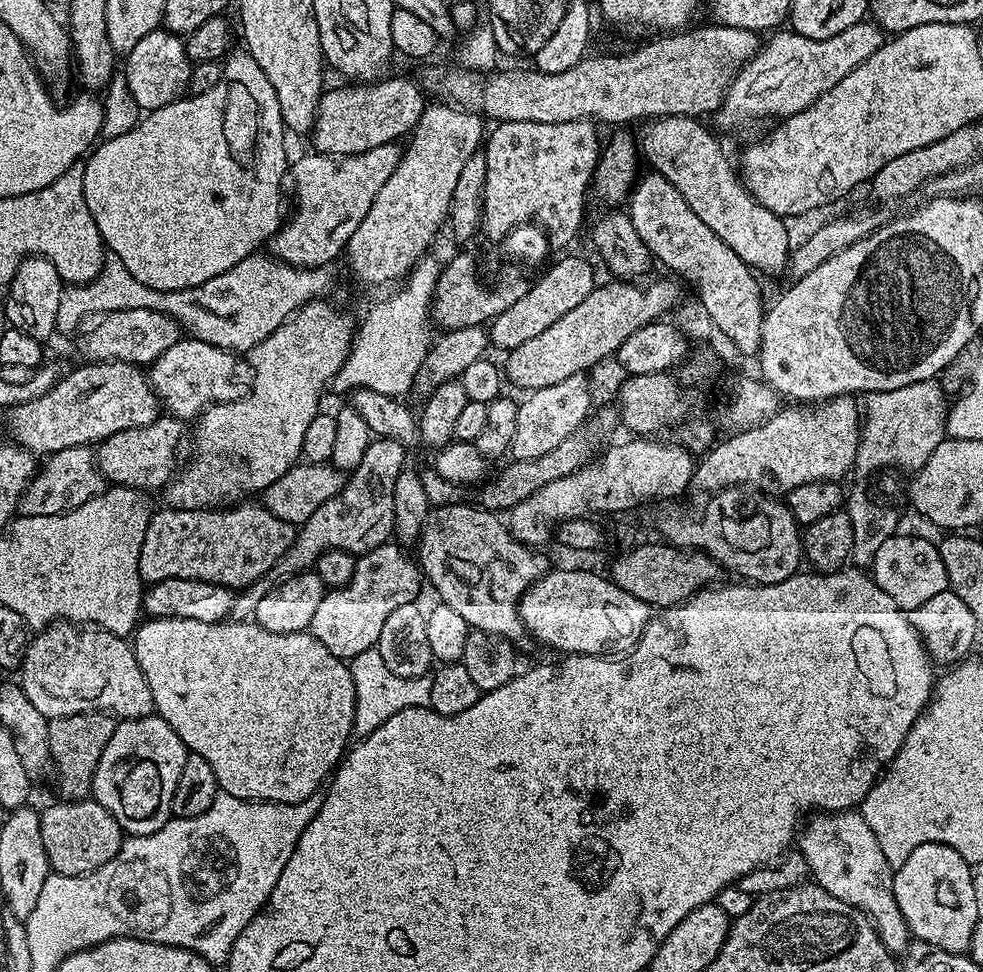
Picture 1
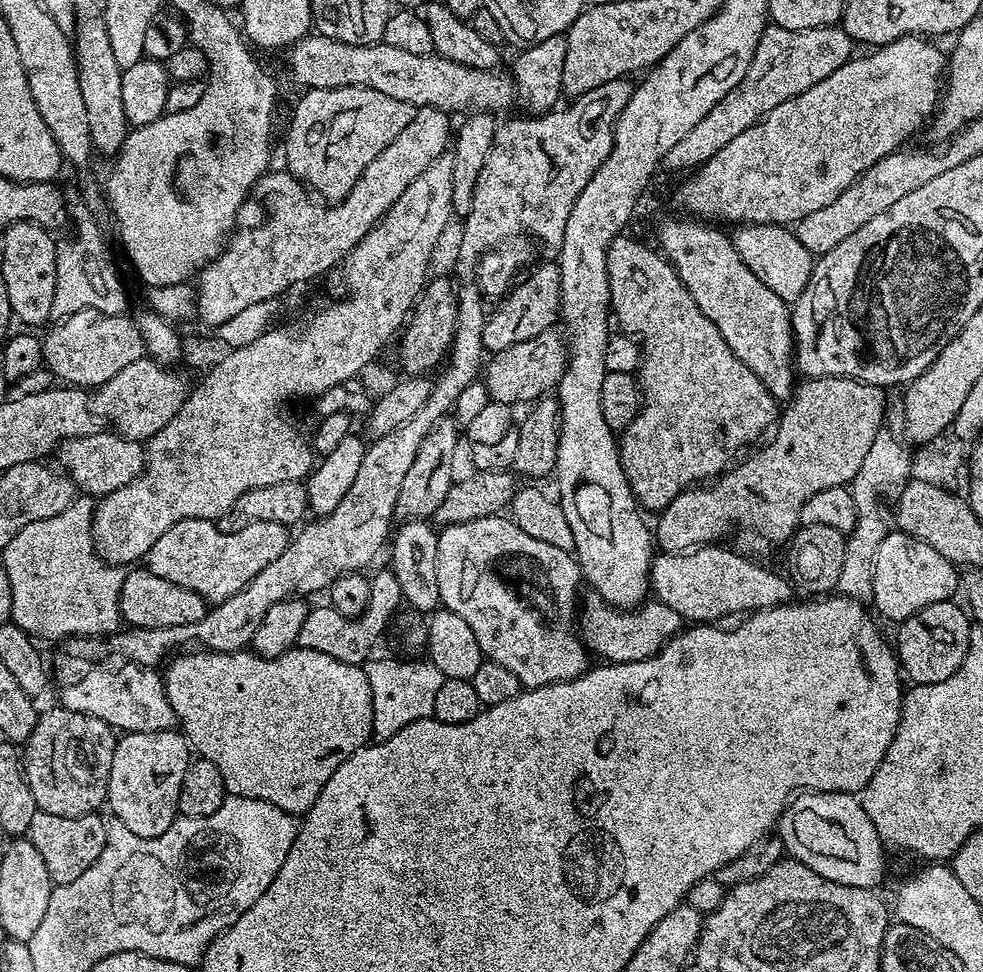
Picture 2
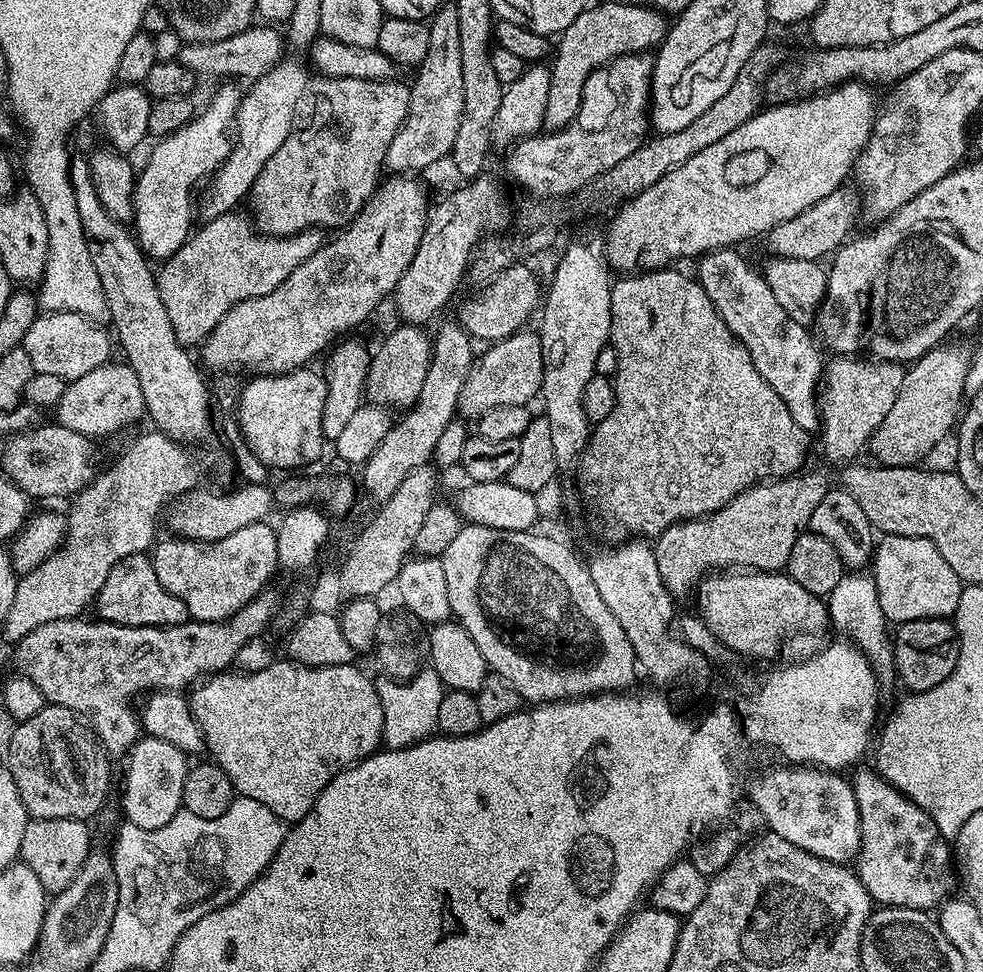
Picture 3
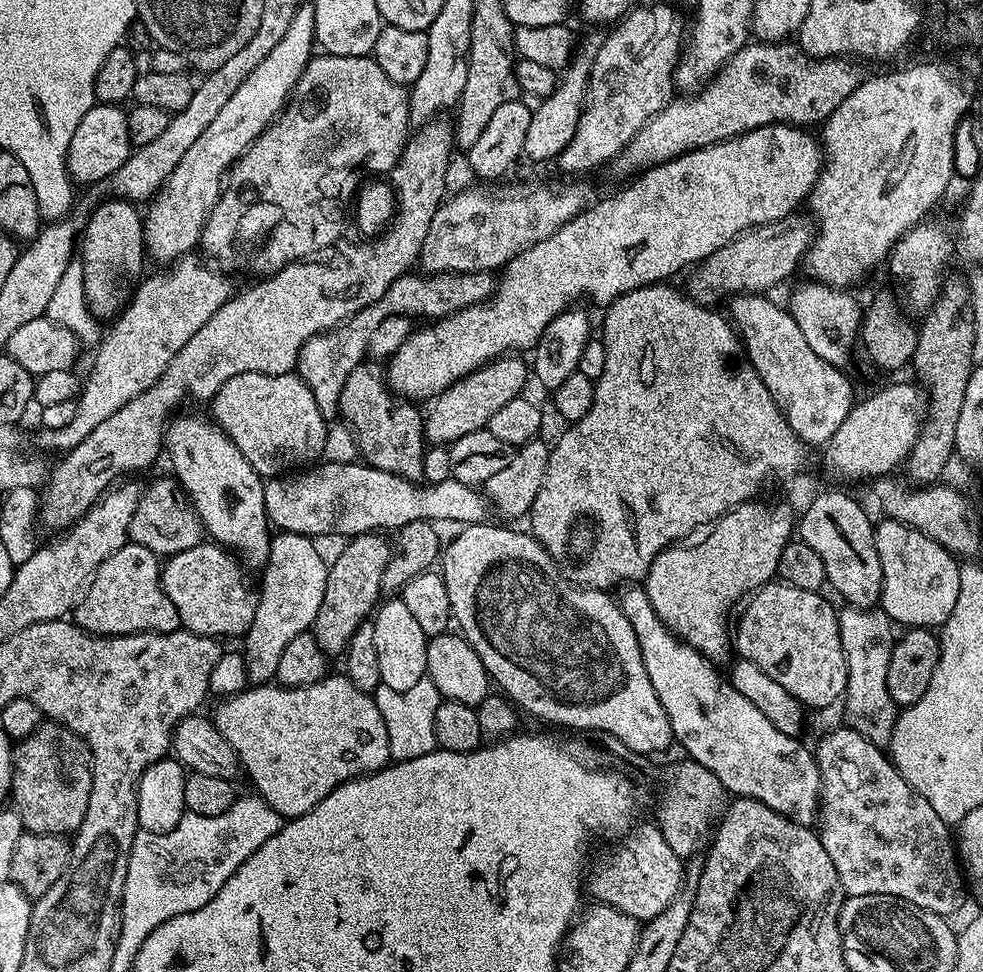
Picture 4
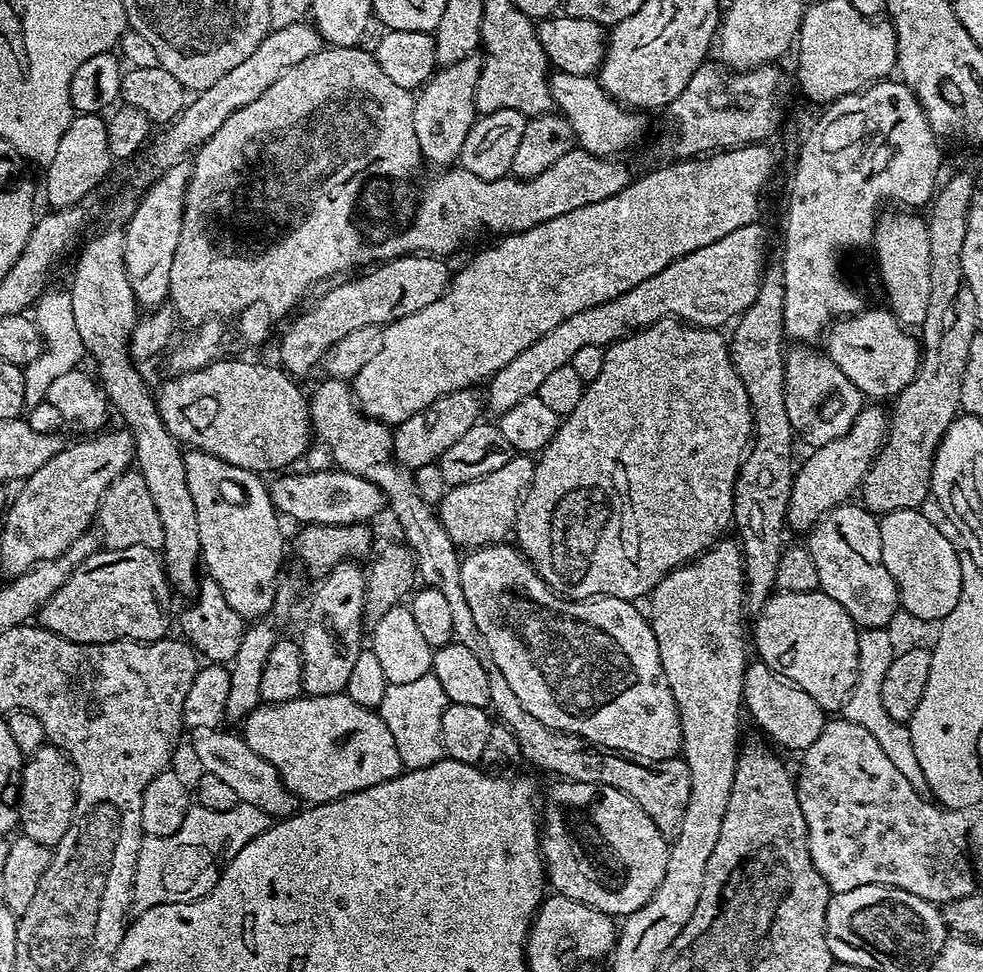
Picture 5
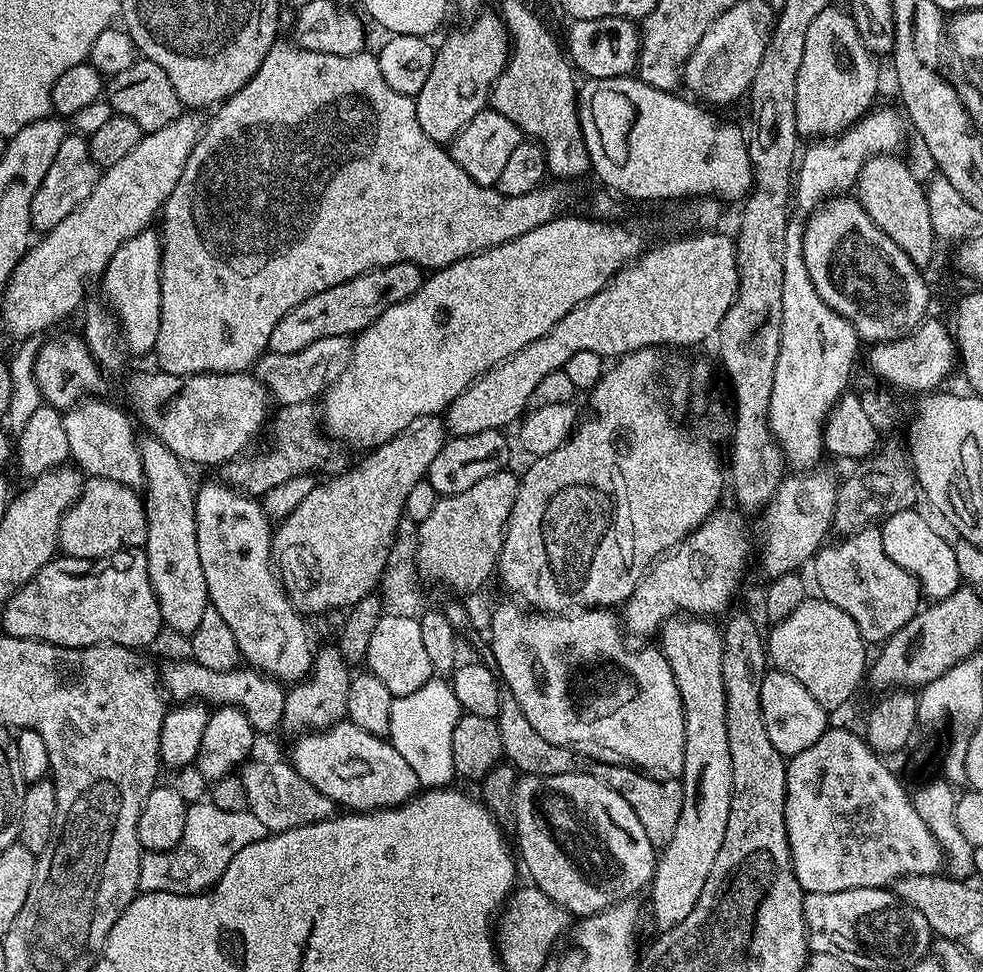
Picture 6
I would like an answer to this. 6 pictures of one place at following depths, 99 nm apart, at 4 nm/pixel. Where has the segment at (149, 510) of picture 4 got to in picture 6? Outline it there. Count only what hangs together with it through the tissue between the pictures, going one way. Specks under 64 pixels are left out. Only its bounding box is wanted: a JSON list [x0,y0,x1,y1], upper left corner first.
[58,476,148,560]

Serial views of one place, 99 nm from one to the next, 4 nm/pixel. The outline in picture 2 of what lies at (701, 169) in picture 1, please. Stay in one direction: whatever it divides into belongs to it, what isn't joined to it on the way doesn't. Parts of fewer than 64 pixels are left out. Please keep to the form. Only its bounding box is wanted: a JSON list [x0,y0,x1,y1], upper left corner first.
[732,223,814,302]

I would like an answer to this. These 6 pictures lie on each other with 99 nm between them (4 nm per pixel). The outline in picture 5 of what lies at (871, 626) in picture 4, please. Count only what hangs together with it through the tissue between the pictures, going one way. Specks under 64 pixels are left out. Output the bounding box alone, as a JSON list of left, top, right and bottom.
[842,628,925,790]

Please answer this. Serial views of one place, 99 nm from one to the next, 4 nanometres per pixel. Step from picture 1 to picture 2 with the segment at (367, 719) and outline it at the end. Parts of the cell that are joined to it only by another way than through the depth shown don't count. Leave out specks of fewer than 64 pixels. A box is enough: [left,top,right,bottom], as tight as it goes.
[363,658,445,740]

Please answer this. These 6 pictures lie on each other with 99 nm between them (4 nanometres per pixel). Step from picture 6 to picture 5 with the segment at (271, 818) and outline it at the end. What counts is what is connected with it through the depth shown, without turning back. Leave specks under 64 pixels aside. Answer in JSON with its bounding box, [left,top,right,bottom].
[192,730,298,818]

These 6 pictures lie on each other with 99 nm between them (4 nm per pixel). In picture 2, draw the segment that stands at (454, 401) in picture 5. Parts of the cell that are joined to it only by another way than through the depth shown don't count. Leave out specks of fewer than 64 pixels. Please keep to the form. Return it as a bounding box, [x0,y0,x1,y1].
[486,327,568,406]

